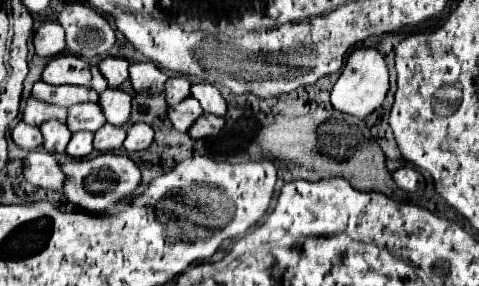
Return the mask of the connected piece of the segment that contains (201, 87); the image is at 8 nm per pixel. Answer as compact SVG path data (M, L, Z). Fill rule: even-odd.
M194 83L192 85L192 97L200 101L204 113L214 113L214 115L226 115L228 105L220 91L210 85L210 83Z

